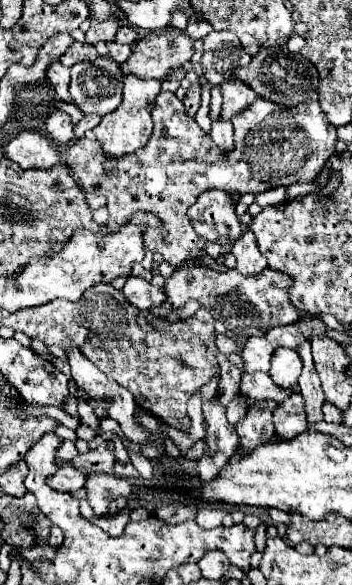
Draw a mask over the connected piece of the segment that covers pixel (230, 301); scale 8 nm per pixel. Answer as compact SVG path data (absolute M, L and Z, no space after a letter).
M182 267L176 269L174 275L166 281L164 291L168 295L168 303L164 307L154 307L152 313L158 317L166 317L172 311L182 309L190 299L196 299L204 309L208 309L216 321L222 321L234 339L248 337L264 337L270 327L288 325L300 321L298 309L290 303L288 287L292 279L280 271L264 269L260 275L244 277L238 271L214 271L210 267Z

